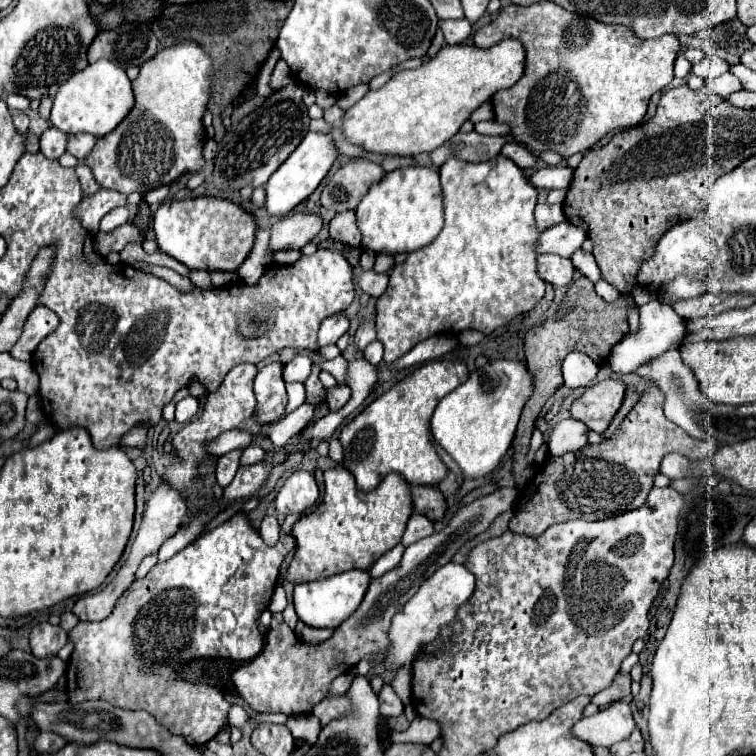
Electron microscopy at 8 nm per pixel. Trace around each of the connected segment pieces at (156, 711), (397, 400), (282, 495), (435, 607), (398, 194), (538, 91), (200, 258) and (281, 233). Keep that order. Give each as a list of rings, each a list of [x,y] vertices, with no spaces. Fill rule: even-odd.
[[[238,513],[226,523],[200,535],[172,559],[156,563],[146,577],[136,579],[132,587],[126,589],[108,619],[96,623],[80,621],[68,633],[68,637],[76,643],[66,669],[66,691],[70,703],[102,699],[128,711],[142,709],[154,715],[154,719],[170,733],[184,737],[186,743],[194,747],[206,745],[226,725],[230,703],[218,689],[210,685],[180,679],[176,675],[176,667],[178,663],[196,657],[250,661],[262,651],[264,637],[258,629],[258,619],[270,603],[280,565],[294,545],[296,541],[292,535],[282,535],[276,545],[266,545],[260,539],[260,533],[252,527],[250,519],[244,513]],[[186,651],[192,651],[190,657],[184,657]]]
[[[460,359],[428,361],[370,403],[352,423],[342,429],[342,465],[352,471],[358,489],[372,491],[390,471],[400,473],[414,485],[438,485],[446,477],[448,467],[442,463],[430,441],[430,417],[438,401],[462,385],[468,375],[466,363]]]
[[[296,471],[292,473],[276,495],[276,511],[282,515],[302,513],[318,501],[318,485],[312,473]]]
[[[448,563],[440,567],[430,579],[426,579],[420,585],[418,593],[404,605],[404,609],[394,615],[392,627],[390,627],[390,649],[382,665],[392,669],[412,665],[420,647],[438,637],[440,627],[450,623],[456,617],[458,607],[472,595],[472,591],[474,591],[474,575],[464,565]]]
[[[412,165],[386,173],[362,197],[360,205],[356,207],[356,217],[362,233],[362,247],[372,249],[374,253],[386,251],[396,255],[426,247],[444,227],[444,205],[438,171],[432,167]]]
[[[540,1],[528,7],[504,7],[488,25],[476,31],[474,43],[478,47],[492,47],[506,37],[516,37],[526,47],[526,69],[514,87],[502,89],[492,97],[494,119],[498,123],[508,123],[512,127],[512,137],[524,143],[534,155],[540,151],[556,151],[564,159],[590,149],[612,129],[638,125],[646,115],[650,97],[674,79],[674,61],[680,51],[676,35],[638,39],[628,27],[600,23],[596,19],[570,13],[550,1]]]
[[[168,197],[154,215],[154,233],[162,253],[184,263],[188,269],[236,271],[254,247],[256,219],[238,203],[222,197]]]
[[[292,213],[284,219],[280,219],[272,227],[270,235],[270,247],[272,251],[280,249],[302,249],[306,243],[310,243],[322,229],[324,219],[316,213]]]

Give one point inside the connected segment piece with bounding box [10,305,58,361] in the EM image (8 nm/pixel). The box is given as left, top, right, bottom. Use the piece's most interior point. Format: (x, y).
(41, 321)

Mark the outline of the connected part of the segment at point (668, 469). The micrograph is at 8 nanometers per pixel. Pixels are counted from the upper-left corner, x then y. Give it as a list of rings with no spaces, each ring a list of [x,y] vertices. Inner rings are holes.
[[[670,453],[662,459],[660,471],[668,477],[668,479],[678,479],[678,477],[686,477],[688,473],[688,459],[684,455],[678,453]]]

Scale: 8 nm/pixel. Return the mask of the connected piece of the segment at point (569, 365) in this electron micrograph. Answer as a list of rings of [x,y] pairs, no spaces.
[[[569,353],[562,363],[564,386],[570,389],[588,387],[598,373],[598,363],[594,363],[586,353]]]

